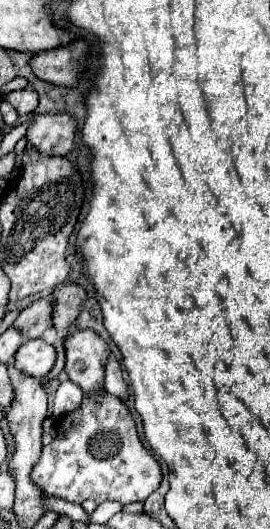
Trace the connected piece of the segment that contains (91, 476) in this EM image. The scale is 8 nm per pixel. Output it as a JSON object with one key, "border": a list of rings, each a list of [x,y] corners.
{"border":[[[103,393],[99,403],[95,403],[93,399],[83,399],[81,409],[67,413],[59,419],[59,423],[61,425],[57,425],[57,435],[53,443],[43,447],[41,461],[33,467],[31,473],[31,479],[45,491],[45,495],[73,503],[83,503],[85,499],[103,503],[113,499],[125,505],[133,501],[145,501],[153,491],[157,491],[161,483],[161,467],[151,455],[151,451],[145,449],[143,443],[139,441],[133,417],[121,399],[115,399],[109,393]]]}

